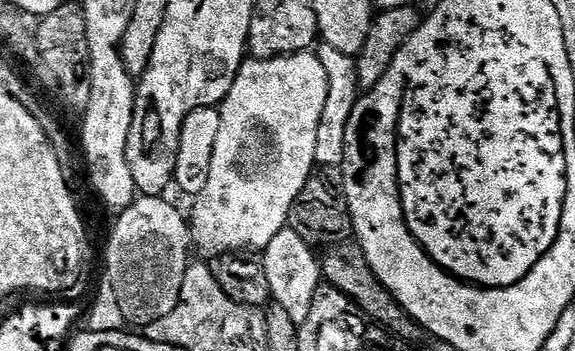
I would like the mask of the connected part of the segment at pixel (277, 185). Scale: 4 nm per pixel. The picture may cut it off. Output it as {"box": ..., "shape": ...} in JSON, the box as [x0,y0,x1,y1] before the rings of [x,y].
{"box":[190,52,330,259],"shape":[[[315,52],[288,53],[284,57],[271,57],[270,59],[258,59],[252,57],[245,60],[234,79],[234,87],[226,95],[226,99],[220,102],[218,108],[222,123],[218,126],[218,139],[214,142],[214,159],[210,159],[210,179],[206,187],[191,202],[190,232],[193,246],[201,249],[208,259],[219,259],[226,253],[233,251],[262,251],[288,224],[288,216],[302,191],[306,187],[306,179],[317,168],[314,146],[318,143],[318,123],[322,123],[322,111],[326,107],[326,95],[330,95],[330,79],[326,79],[326,67],[322,67],[319,56]]]}

